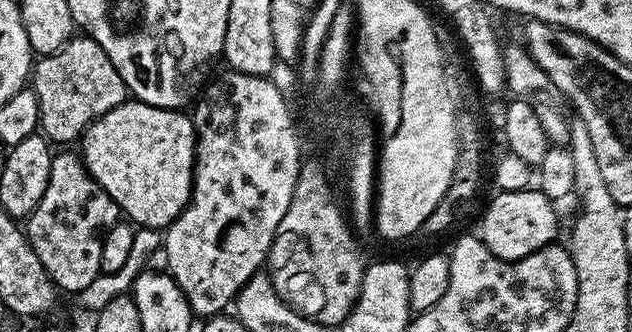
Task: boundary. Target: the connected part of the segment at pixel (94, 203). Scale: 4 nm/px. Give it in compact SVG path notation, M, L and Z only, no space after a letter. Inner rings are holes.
M57 153L50 164L49 184L26 219L26 233L38 260L42 260L57 287L61 291L76 292L101 275L104 235L121 218L120 207L92 179L92 174L84 166L83 157L79 153Z

